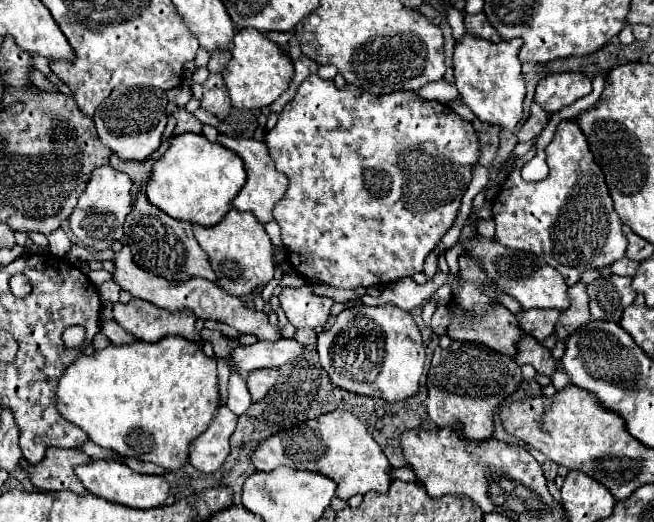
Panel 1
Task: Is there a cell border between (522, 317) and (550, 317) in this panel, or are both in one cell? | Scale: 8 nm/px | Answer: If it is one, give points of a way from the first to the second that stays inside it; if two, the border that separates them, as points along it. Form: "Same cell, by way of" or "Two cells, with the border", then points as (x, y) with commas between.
Same cell, by way of (536, 316)

